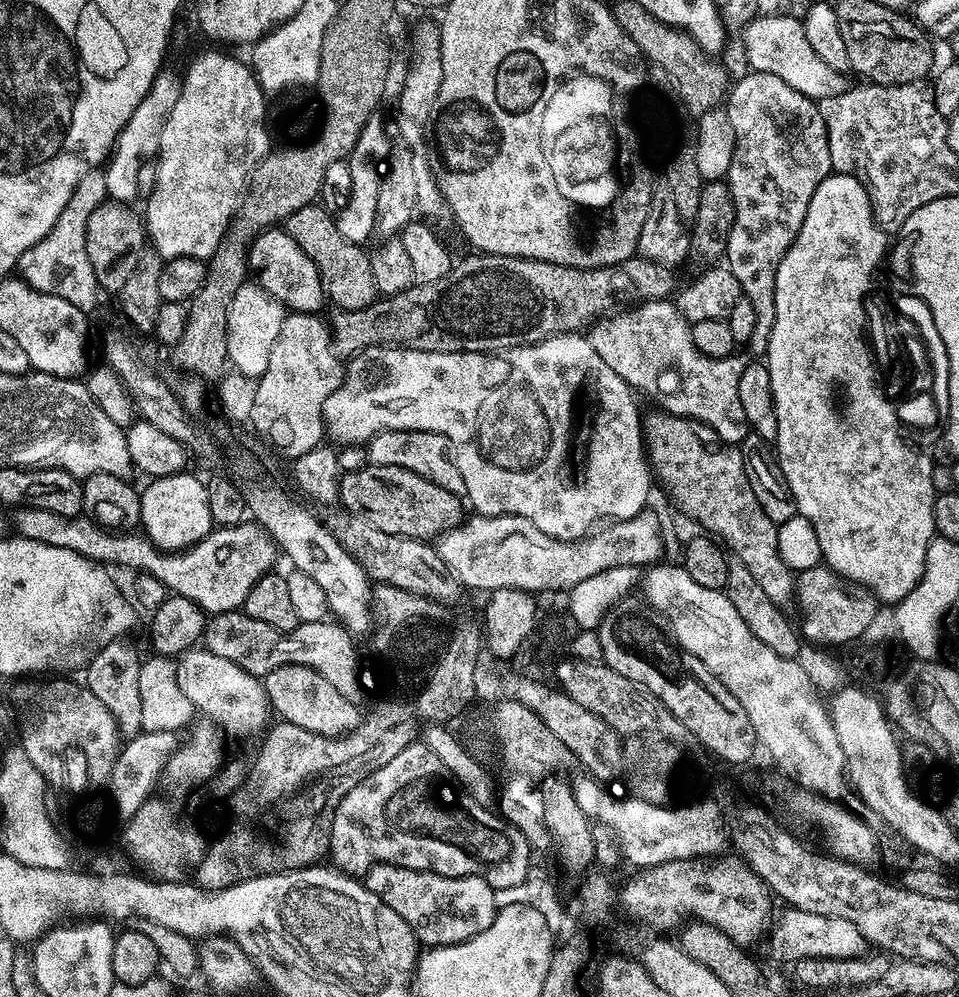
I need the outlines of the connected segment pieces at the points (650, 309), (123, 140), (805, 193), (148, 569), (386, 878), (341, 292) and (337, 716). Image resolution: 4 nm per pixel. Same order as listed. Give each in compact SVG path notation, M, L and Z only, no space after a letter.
M651 300L639 304L607 317L593 331L592 348L633 391L642 392L672 416L689 417L713 428L726 444L743 445L750 431L738 399L738 378L742 378L745 357L733 354L714 359L702 354L694 346L692 325L673 301Z
M168 70L160 71L154 78L146 98L138 102L138 110L130 114L130 122L126 122L126 126L120 132L120 137L116 139L116 146L107 157L106 167L103 169L109 201L128 206L133 203L132 199L136 200L140 196L138 170L143 163L155 160L160 155L166 118L170 118L170 110L174 110L174 102L178 102L181 85L181 81Z
M751 70L745 73L736 85L731 85L726 96L726 111L736 135L734 158L730 162L726 183L737 208L737 217L729 234L726 267L740 277L743 291L750 302L754 302L756 327L767 334L774 326L774 290L778 266L782 258L786 258L786 250L790 250L798 238L802 222L806 222L806 210L810 206L810 198L814 198L814 190L818 190L824 179L833 175L834 169L826 122L820 113L819 103L794 90L794 86L786 86L786 82L774 74Z
M29 508L21 511L17 520L14 520L15 527L20 527L19 535L34 542L42 542L46 546L62 546L62 550L74 550L74 554L82 554L86 558L96 561L97 564L113 566L117 564L120 568L133 568L133 573L152 575L158 582L164 584L169 593L190 598L206 614L219 614L222 612L235 612L241 607L250 594L254 582L258 578L268 575L273 571L272 564L278 557L278 547L272 540L272 535L265 528L261 528L255 522L245 522L238 526L229 528L216 528L209 532L206 538L202 538L191 548L185 548L176 552L165 551L153 544L147 536L136 530L113 530L103 528L101 524L89 518L87 515L63 516L54 514L54 510L38 510Z
M375 864L365 872L362 883L390 910L403 918L424 946L461 944L487 930L494 922L498 905L496 889L477 876L443 876L437 872L419 872L397 864Z
M313 202L294 210L284 221L284 231L302 246L302 251L318 268L318 278L322 278L324 295L327 303L337 304L337 309L353 312L370 306L378 299L374 274L372 273L372 257L359 244L342 238L342 230L338 230L336 216L325 210L324 205Z
M302 665L280 666L278 670L270 670L270 674L262 677L262 683L271 709L276 712L285 724L302 726L302 730L310 730L323 736L347 736L350 731L348 715L354 712L350 701L342 697L323 677L323 674Z

